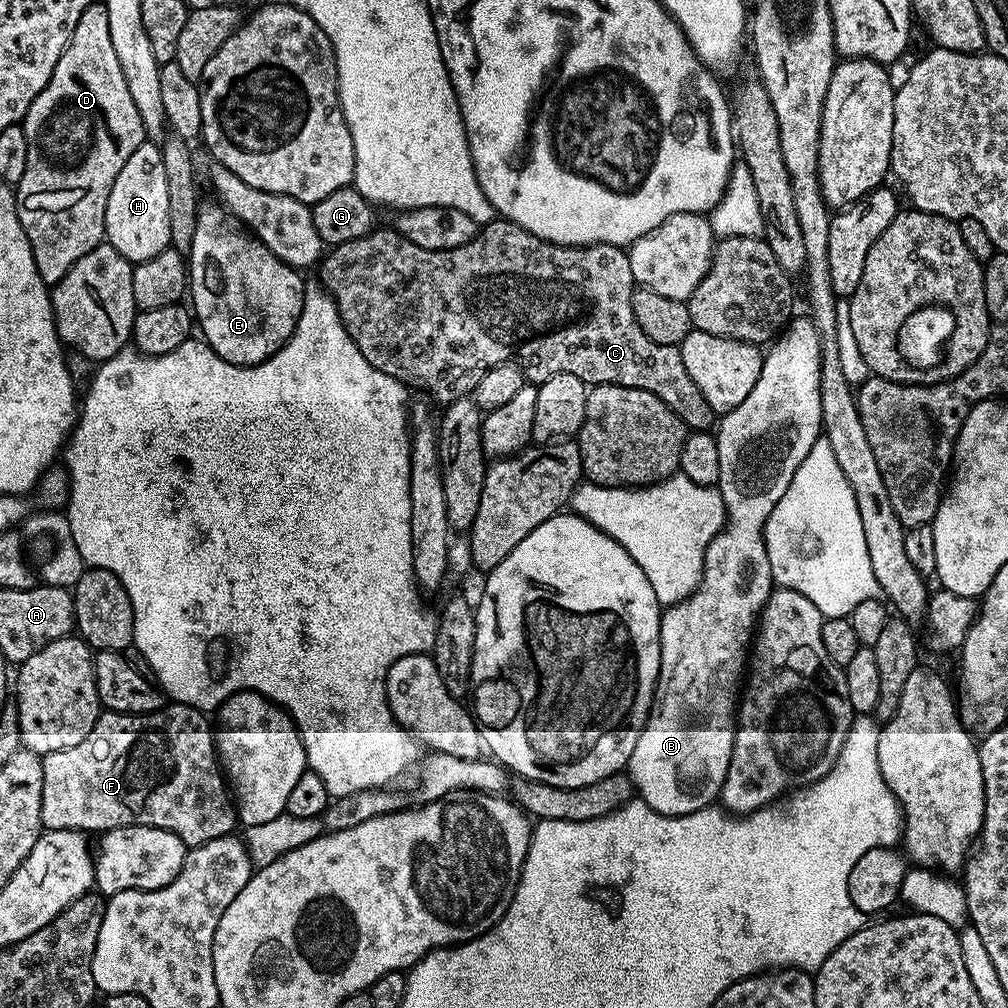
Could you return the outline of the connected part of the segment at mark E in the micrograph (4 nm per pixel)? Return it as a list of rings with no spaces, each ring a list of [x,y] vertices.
[[[211,203],[199,209],[193,246],[186,255],[190,300],[192,296],[190,308],[204,343],[226,362],[245,366],[261,364],[290,338],[302,314],[305,281],[300,280],[301,273],[297,269],[279,260],[261,240],[257,240],[237,216],[231,216],[219,203]]]

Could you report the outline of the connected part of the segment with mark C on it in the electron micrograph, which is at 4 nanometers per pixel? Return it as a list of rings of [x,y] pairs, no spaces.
[[[497,218],[483,225],[473,240],[466,242],[466,246],[458,246],[454,250],[422,250],[422,246],[414,246],[410,238],[402,238],[402,234],[396,231],[395,227],[379,228],[377,227],[362,238],[354,238],[354,242],[342,242],[335,245],[318,265],[319,283],[327,287],[350,338],[362,350],[362,354],[367,356],[369,362],[386,374],[397,378],[403,377],[409,385],[421,384],[440,403],[440,406],[447,406],[456,400],[465,399],[476,389],[476,383],[494,366],[515,362],[523,370],[525,381],[533,386],[546,382],[546,378],[554,378],[554,374],[574,374],[582,378],[589,386],[621,384],[627,388],[650,390],[650,394],[662,398],[666,406],[675,410],[684,419],[689,429],[707,432],[717,423],[717,414],[713,412],[710,403],[707,402],[699,386],[695,384],[694,378],[687,373],[679,347],[675,344],[654,342],[644,333],[642,326],[638,326],[632,309],[634,281],[630,270],[630,258],[623,247],[615,244],[587,246],[550,244],[530,235],[526,230],[522,230],[522,226],[518,226],[513,220],[507,218]]]

